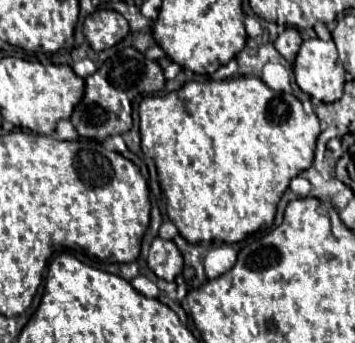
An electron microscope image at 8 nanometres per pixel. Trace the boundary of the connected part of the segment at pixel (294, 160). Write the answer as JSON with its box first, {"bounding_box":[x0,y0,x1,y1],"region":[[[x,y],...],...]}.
{"bounding_box":[139,77,321,243],"region":[[[235,77],[235,79],[225,79],[225,81],[189,81],[179,91],[167,93],[165,97],[145,97],[139,105],[139,118],[141,149],[155,162],[159,185],[165,193],[167,217],[175,223],[181,237],[185,237],[189,243],[201,243],[201,241],[213,241],[213,239],[219,239],[223,243],[237,243],[259,229],[271,227],[275,211],[277,211],[277,203],[281,195],[285,193],[285,189],[289,187],[289,181],[297,177],[301,171],[311,167],[315,141],[317,141],[317,135],[321,133],[321,123],[315,113],[305,113],[297,97],[293,97],[291,93],[269,89],[259,77]]]}

